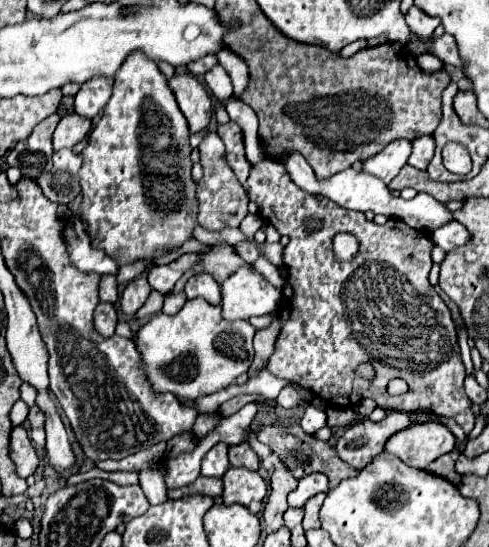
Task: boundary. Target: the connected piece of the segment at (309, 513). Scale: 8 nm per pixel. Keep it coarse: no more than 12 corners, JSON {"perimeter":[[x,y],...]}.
{"perimeter":[[317,494],[303,506],[303,528],[319,528],[319,508],[325,494]]}

